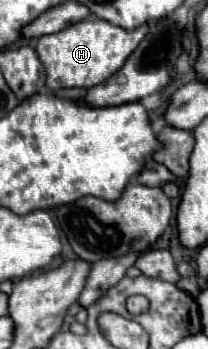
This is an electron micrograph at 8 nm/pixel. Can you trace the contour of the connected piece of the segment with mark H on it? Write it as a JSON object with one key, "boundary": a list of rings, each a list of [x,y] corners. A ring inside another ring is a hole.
{"boundary":[[[83,20],[77,22],[61,32],[41,36],[37,40],[37,54],[45,66],[47,74],[47,88],[49,90],[63,90],[63,88],[91,88],[105,82],[113,72],[117,72],[129,54],[139,46],[145,38],[147,26],[141,26],[133,32],[125,32],[105,20]]]}

